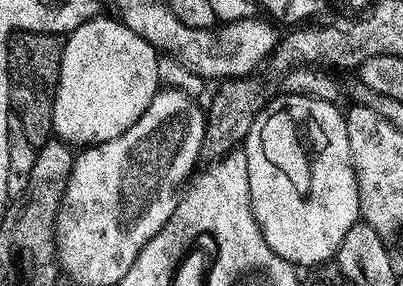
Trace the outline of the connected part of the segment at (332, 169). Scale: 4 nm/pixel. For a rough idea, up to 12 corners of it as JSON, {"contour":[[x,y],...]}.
{"contour":[[269,98],[242,144],[261,237],[327,264],[361,218],[345,112]]}

